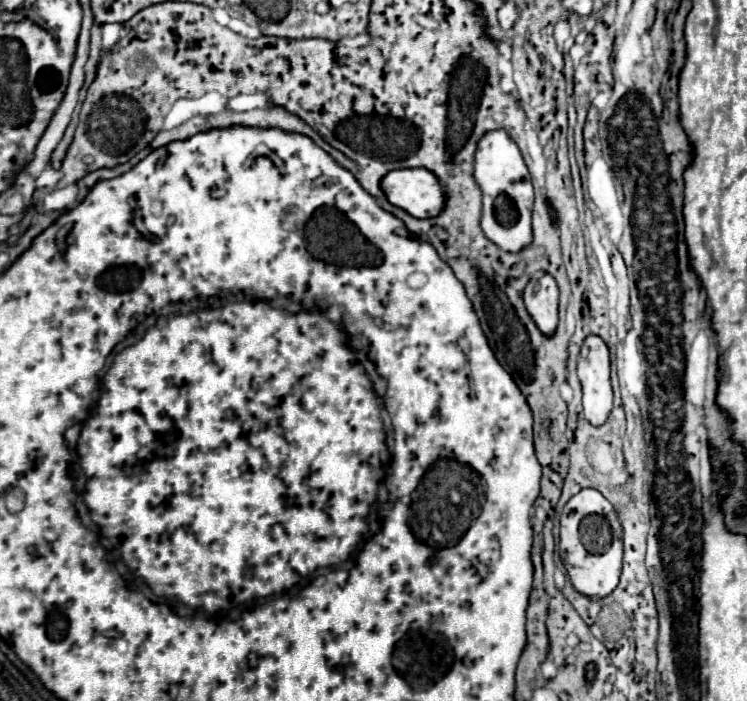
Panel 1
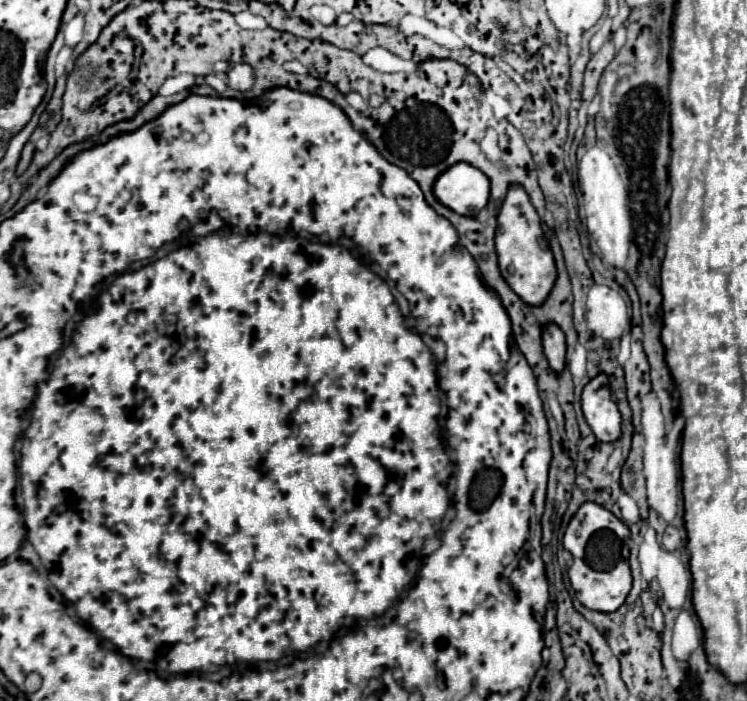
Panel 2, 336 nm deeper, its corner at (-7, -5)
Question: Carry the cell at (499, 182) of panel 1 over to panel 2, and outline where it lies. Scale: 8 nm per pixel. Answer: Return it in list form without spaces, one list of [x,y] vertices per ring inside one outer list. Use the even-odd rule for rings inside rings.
[[[511,184],[509,192],[501,204],[499,216],[497,216],[497,236],[495,236],[495,250],[499,256],[499,268],[507,284],[523,302],[537,306],[547,298],[551,292],[551,286],[557,278],[553,254],[543,238],[543,230],[539,224],[539,216],[525,194],[525,190],[519,184]]]

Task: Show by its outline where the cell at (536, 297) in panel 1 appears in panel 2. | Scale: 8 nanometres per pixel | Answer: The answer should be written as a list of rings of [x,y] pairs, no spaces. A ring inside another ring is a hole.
[[[557,324],[543,326],[541,342],[543,342],[543,352],[549,360],[549,366],[555,372],[561,372],[565,368],[565,334],[563,334],[563,330]]]

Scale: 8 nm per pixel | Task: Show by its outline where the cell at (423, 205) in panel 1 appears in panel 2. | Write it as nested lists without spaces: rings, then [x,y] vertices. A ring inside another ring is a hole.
[[[467,162],[449,166],[433,184],[435,198],[461,216],[475,218],[489,200],[489,178]]]

